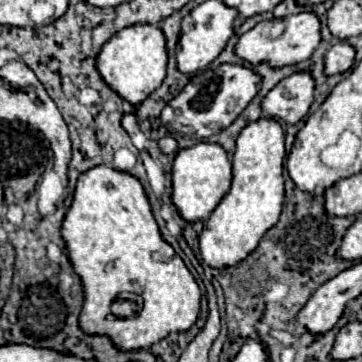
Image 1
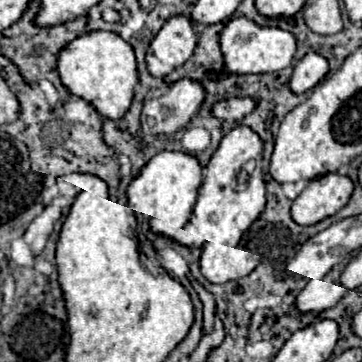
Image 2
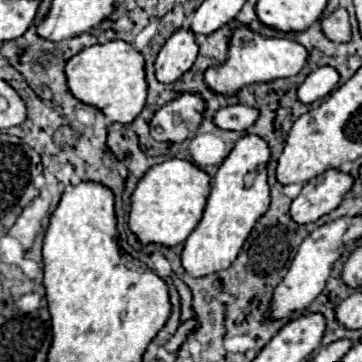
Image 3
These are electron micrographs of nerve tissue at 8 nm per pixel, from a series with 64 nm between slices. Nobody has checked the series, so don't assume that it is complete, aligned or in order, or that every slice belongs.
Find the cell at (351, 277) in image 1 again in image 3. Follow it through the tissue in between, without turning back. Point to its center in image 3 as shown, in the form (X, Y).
(294, 341)

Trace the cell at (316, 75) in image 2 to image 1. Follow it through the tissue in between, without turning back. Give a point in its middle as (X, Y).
(341, 58)

